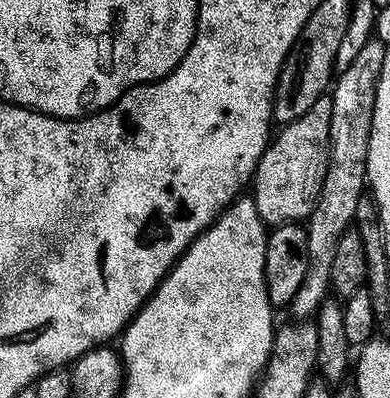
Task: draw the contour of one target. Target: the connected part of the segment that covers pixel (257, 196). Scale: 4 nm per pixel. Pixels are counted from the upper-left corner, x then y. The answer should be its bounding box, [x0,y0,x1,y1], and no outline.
[250,96,331,226]

